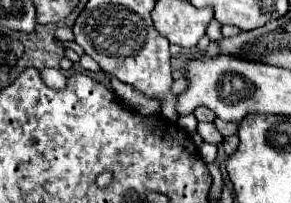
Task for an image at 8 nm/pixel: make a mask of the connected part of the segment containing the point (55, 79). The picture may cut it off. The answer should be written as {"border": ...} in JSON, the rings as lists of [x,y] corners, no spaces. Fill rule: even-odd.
{"border":[[[43,68],[40,71],[41,77],[44,83],[56,90],[60,90],[66,85],[66,77],[60,72],[53,68]]]}

